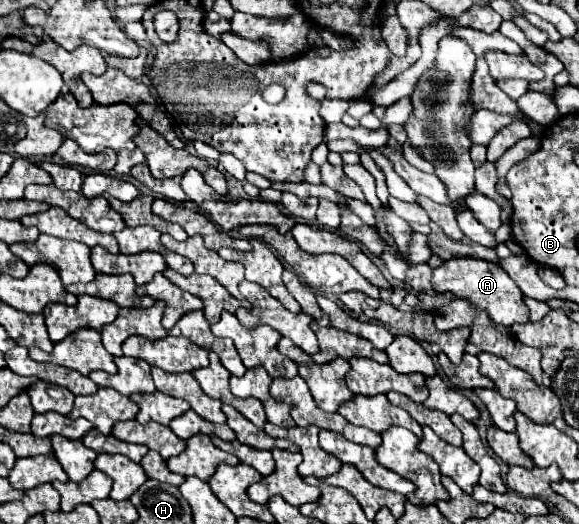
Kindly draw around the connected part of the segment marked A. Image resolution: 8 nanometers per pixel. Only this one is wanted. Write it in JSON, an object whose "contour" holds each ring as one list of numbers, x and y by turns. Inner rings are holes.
{"contour":[[453,257,435,269,433,289,439,293,451,291,457,297,465,297,465,299,473,301,477,307,485,309,491,315,491,319,499,325,511,327,515,323,527,323,529,321,529,309,523,303,521,289,505,273,505,269,501,269,499,265,493,265,489,261,473,259,473,257]]}

